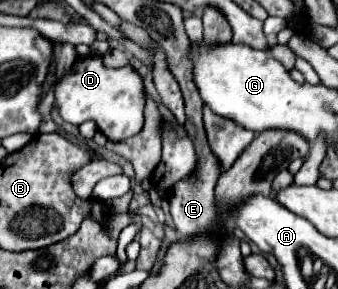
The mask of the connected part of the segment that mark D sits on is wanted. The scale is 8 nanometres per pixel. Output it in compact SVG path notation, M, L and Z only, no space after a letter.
M99 53L77 57L55 85L55 107L61 119L75 127L85 121L95 121L97 131L101 131L109 141L125 141L137 135L145 123L143 77L131 63L117 69L107 67L103 63L103 55Z

